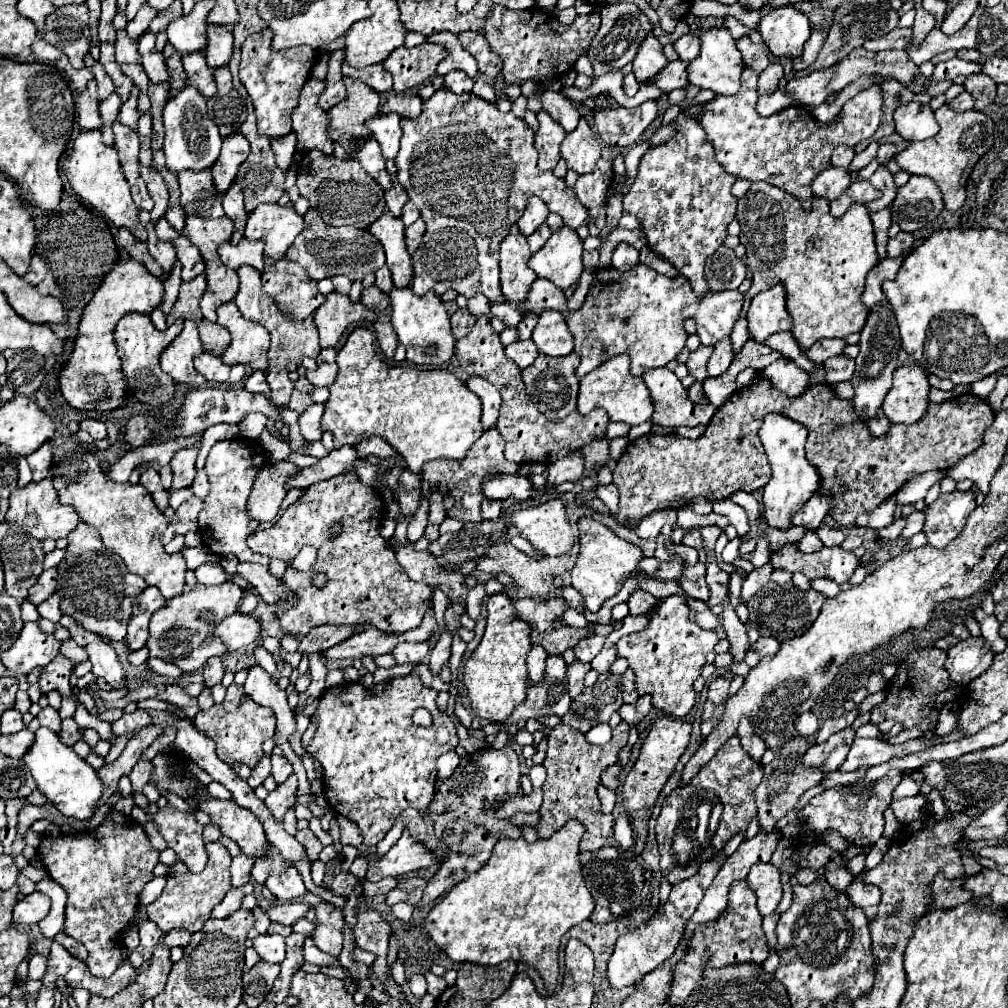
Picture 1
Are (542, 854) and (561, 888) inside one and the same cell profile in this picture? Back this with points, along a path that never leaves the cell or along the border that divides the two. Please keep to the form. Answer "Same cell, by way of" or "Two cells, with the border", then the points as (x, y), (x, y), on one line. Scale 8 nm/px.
Same cell, by way of (548, 873)

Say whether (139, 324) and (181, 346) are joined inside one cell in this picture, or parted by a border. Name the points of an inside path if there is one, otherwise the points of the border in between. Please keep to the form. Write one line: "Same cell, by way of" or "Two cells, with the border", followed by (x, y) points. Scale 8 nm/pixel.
Two cells, with the border (175, 383), (175, 381), (160, 367), (159, 358), (160, 355), (163, 354), (164, 349), (168, 347), (168, 345), (182, 332), (183, 320)

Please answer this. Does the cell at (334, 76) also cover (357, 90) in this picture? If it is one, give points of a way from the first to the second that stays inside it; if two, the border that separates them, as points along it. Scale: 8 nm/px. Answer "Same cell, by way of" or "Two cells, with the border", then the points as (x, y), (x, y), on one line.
Two cells, with the border (326, 111), (334, 107), (334, 105), (340, 104), (346, 98), (347, 91), (346, 86), (343, 82), (343, 75)

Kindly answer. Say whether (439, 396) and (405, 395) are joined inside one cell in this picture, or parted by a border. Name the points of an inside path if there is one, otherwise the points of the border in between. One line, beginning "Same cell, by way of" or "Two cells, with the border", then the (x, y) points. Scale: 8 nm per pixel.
Same cell, by way of (422, 397)

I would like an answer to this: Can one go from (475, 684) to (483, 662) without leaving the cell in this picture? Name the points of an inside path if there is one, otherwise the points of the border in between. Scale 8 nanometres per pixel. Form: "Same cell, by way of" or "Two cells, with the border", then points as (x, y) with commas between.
Same cell, by way of (479, 673)

